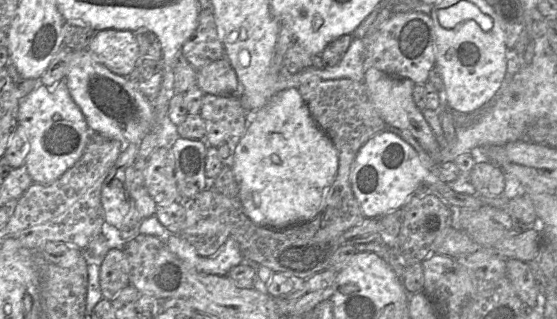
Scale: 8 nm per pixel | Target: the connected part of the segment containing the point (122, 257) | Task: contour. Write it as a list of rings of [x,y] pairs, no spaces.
[[[112,248],[108,251],[100,267],[100,288],[103,298],[114,300],[130,285],[130,264],[123,249]]]

